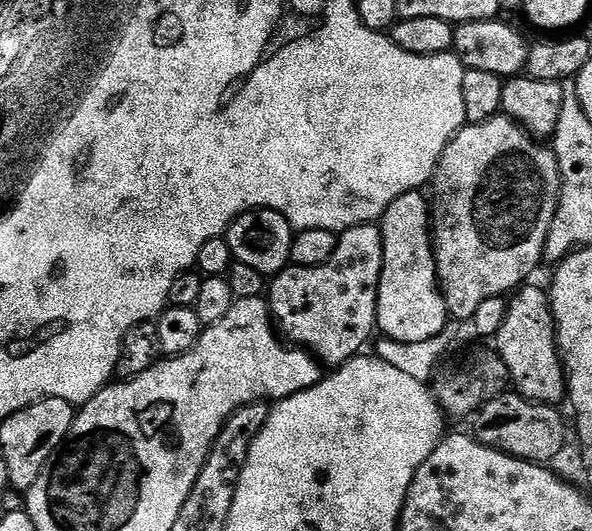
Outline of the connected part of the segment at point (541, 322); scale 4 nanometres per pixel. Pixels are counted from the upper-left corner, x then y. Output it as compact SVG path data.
M527 284L510 299L507 315L493 337L494 349L507 366L507 377L514 389L530 402L555 406L568 397L567 372L555 337L555 317L551 311L551 295L546 289Z

